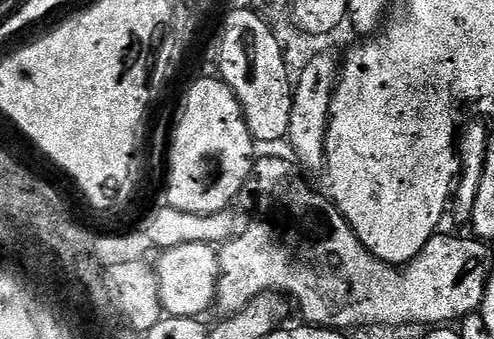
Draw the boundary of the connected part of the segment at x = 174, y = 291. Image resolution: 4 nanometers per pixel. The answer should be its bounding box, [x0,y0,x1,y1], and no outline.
[154,243,220,317]

